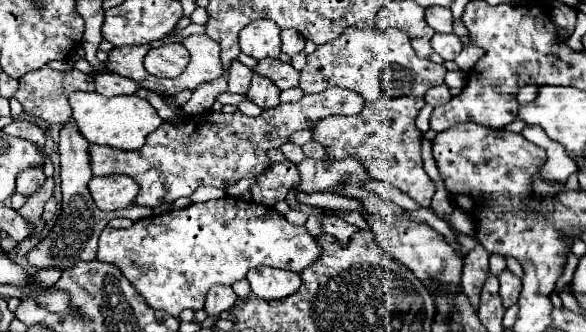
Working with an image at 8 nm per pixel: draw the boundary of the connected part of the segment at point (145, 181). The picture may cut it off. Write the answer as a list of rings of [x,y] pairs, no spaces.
[[[330,87],[316,95],[304,95],[296,103],[282,103],[274,109],[262,111],[258,117],[246,117],[246,115],[240,115],[238,111],[232,115],[222,111],[208,111],[196,117],[184,117],[182,123],[162,123],[156,131],[152,131],[152,135],[148,135],[146,145],[138,151],[120,151],[120,149],[104,147],[104,145],[90,145],[90,167],[92,167],[92,175],[124,173],[132,177],[140,185],[140,195],[136,195],[134,203],[144,207],[158,207],[164,203],[172,203],[178,197],[190,197],[200,185],[226,189],[238,183],[242,177],[260,175],[270,165],[266,151],[278,149],[280,145],[284,145],[294,131],[312,129],[318,119],[324,119],[330,115],[356,115],[362,111],[362,107],[364,107],[364,101],[358,93],[340,89],[340,87]]]

